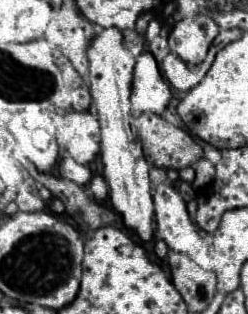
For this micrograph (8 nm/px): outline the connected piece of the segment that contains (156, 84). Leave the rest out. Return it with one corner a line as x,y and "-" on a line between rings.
143,51
137,57
133,87
131,87
131,107
135,113
149,111
161,115
171,99
171,89
161,75
161,69
155,57
149,51

